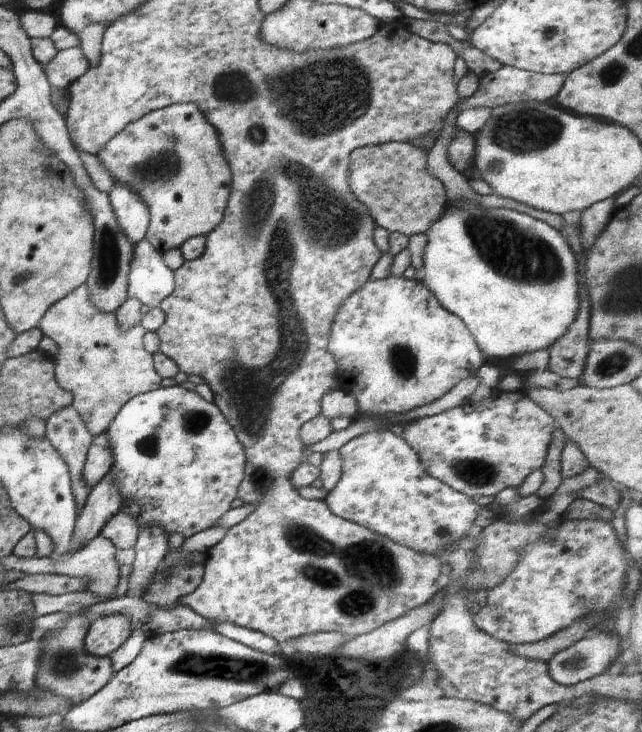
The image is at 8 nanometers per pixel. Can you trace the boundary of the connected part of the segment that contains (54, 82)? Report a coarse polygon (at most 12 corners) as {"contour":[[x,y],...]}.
{"contour":[[79,46],[43,66],[53,89],[67,91],[89,67]]}

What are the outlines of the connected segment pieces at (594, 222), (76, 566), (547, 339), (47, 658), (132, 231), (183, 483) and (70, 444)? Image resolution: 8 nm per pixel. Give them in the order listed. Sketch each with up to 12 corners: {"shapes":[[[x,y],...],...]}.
{"shapes":[[[616,197],[594,203],[581,214],[580,236],[587,248],[605,229]],[[91,538],[61,564],[106,600],[118,584],[115,546]],[[446,204],[422,282],[482,363],[549,349],[581,307],[556,228]],[[83,607],[41,637],[35,690],[72,707],[115,675],[109,657],[88,654],[93,623]],[[128,187],[107,195],[121,232],[134,246],[145,238],[149,212]],[[180,385],[106,434],[120,512],[188,538],[238,496],[243,446]],[[71,404],[46,439],[68,467],[78,513],[91,491],[83,468],[93,438]]]}

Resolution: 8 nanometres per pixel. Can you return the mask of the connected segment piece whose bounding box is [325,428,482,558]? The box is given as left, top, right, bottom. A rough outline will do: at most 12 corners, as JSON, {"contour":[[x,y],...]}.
{"contour":[[400,435],[339,449],[337,517],[436,558],[482,507]]}

